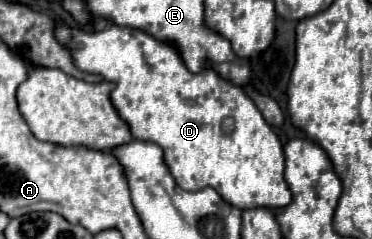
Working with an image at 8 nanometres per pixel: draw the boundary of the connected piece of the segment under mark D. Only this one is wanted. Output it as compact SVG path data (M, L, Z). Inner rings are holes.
M57 23L55 35L63 45L71 47L75 55L75 65L81 71L97 73L105 81L115 83L111 101L117 113L129 123L129 129L135 139L155 143L163 149L165 163L169 165L169 171L181 189L199 191L205 187L215 187L225 201L239 209L265 207L281 211L291 203L291 189L283 177L283 145L275 131L267 125L251 97L241 87L219 79L215 71L201 71L199 75L191 73L185 67L183 59L179 59L175 47L167 47L167 43L159 43L159 39L139 29L111 25L97 33L85 33L73 31L67 25ZM227 117L231 117L235 123L231 133L223 131L223 119Z

